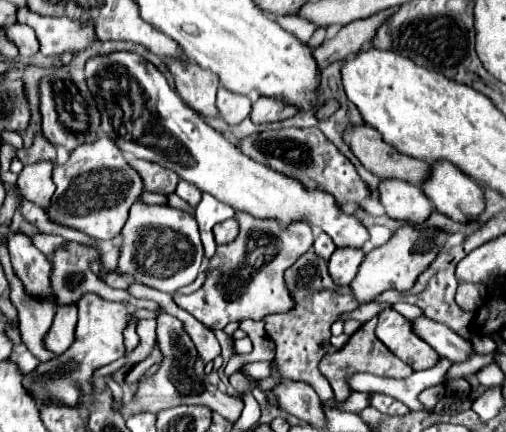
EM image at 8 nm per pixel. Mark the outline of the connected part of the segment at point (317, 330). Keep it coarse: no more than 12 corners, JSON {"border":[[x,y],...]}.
{"border":[[312,250],[286,270],[294,308],[262,318],[288,378],[332,394],[318,362],[358,308]]}

